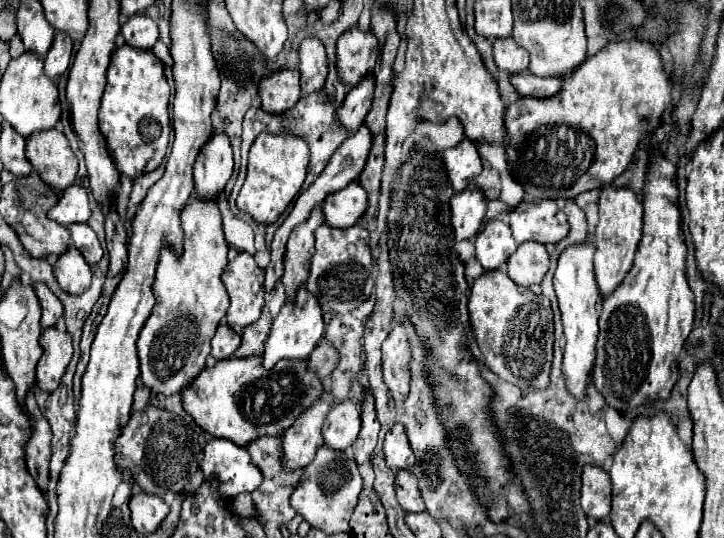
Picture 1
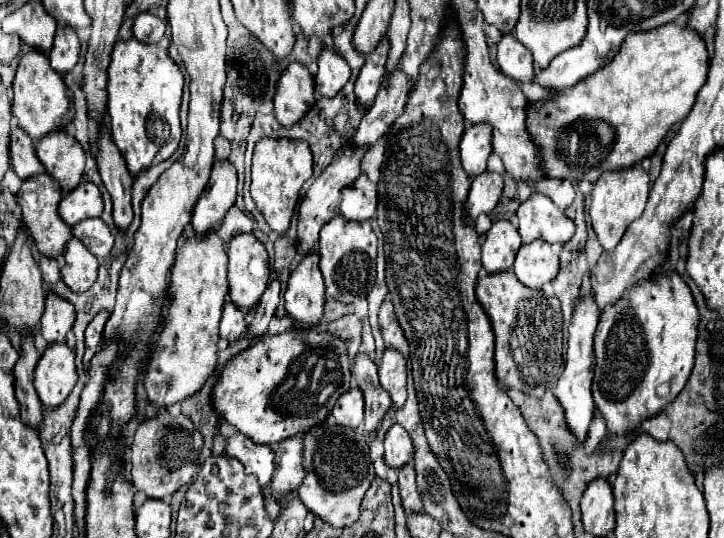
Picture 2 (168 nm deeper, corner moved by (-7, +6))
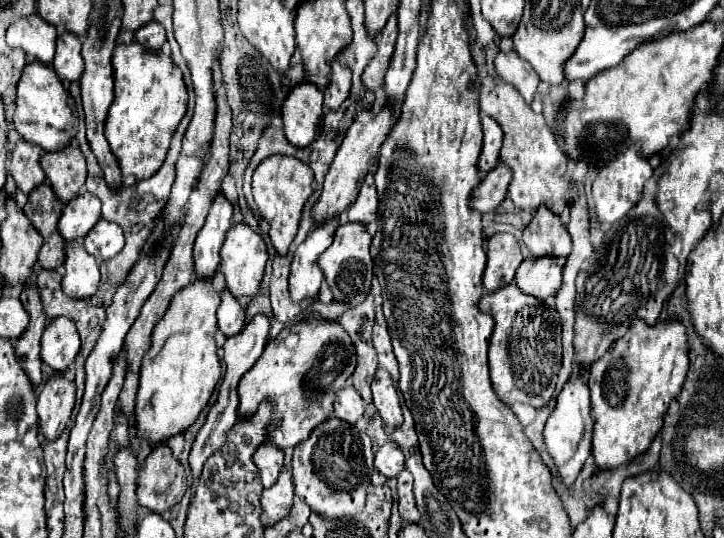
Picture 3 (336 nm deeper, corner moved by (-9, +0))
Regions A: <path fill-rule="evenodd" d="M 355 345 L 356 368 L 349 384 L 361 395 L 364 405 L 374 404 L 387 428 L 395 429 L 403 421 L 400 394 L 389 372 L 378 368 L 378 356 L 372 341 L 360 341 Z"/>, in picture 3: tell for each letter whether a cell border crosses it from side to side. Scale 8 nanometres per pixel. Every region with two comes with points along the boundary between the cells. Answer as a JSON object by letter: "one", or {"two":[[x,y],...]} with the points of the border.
{"A":{"two":[[378,368],[370,384],[371,400],[373,403]]}}

